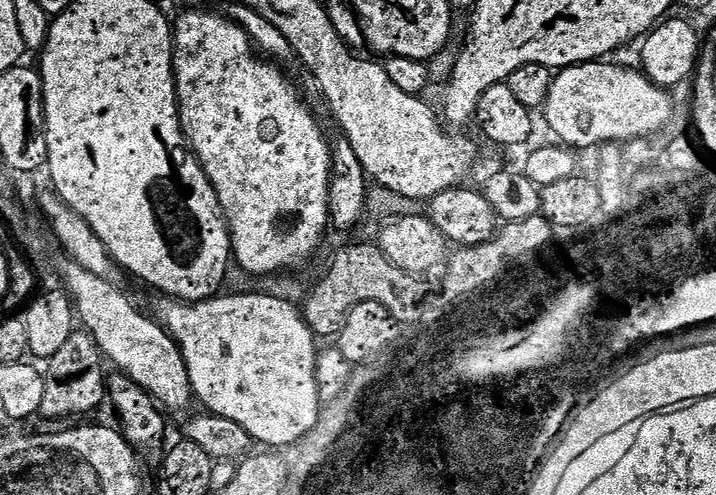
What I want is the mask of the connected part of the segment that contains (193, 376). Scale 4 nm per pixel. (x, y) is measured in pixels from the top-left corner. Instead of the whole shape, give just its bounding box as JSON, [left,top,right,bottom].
[154,292,322,450]

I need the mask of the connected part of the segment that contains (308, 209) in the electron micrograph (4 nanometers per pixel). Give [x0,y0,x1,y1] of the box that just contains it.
[172,12,333,278]

